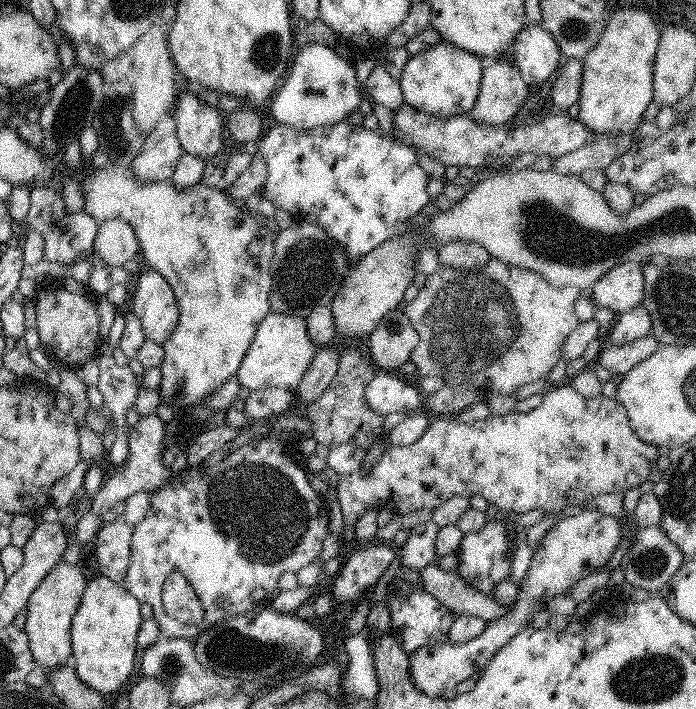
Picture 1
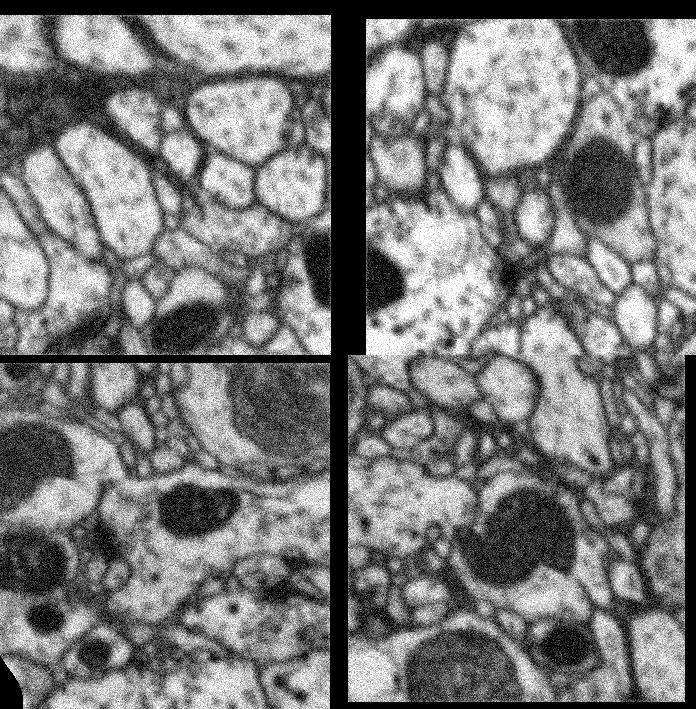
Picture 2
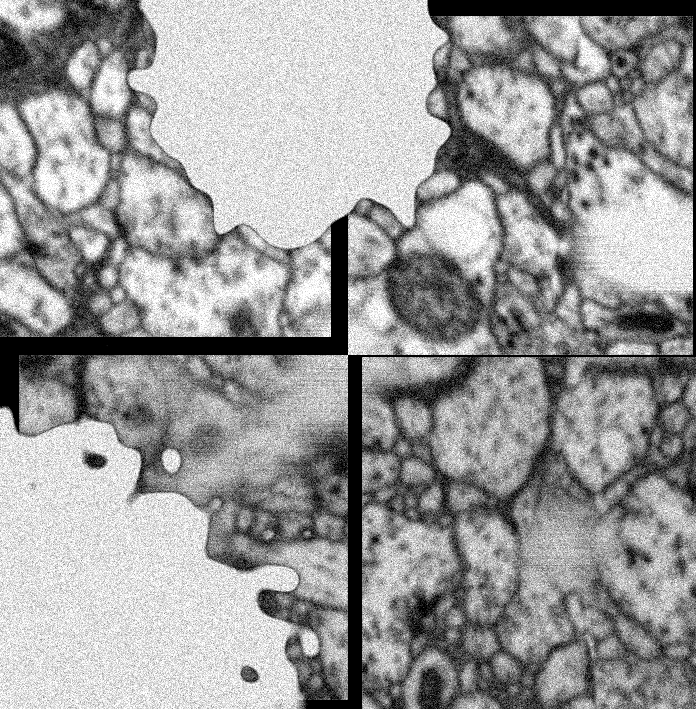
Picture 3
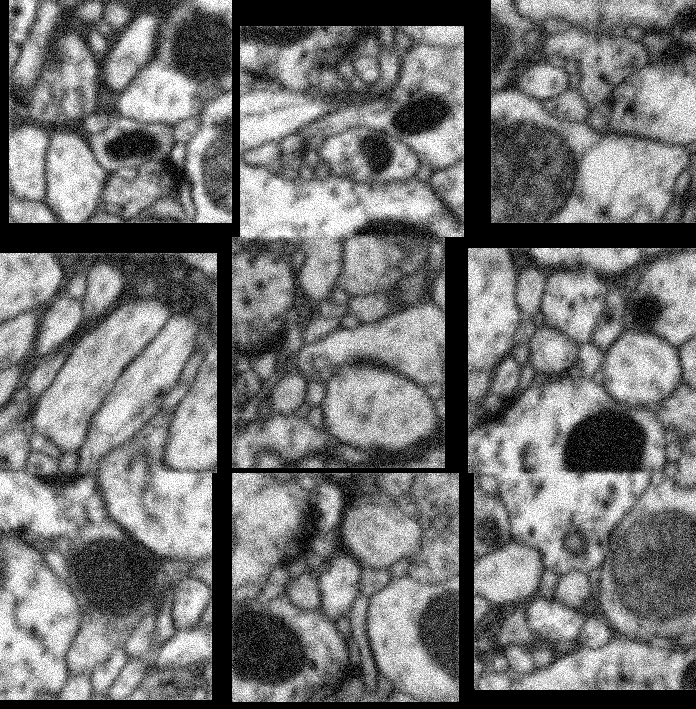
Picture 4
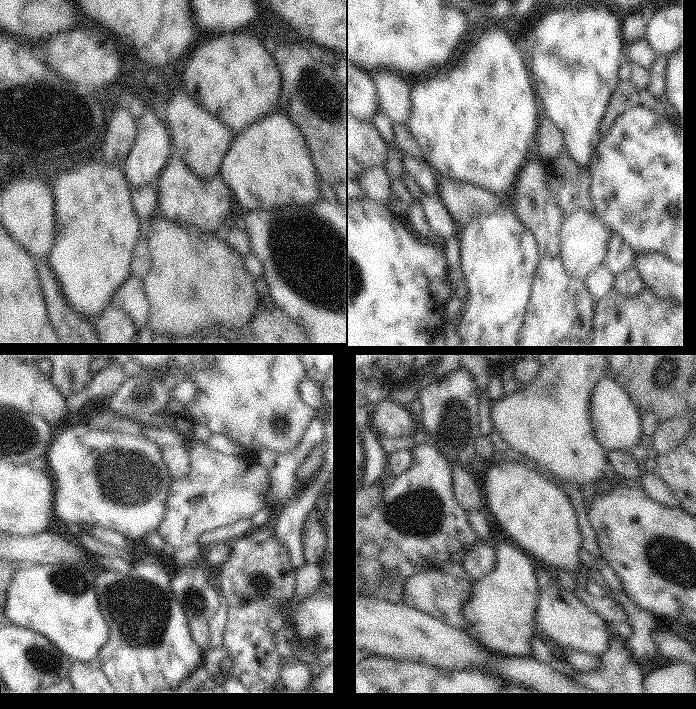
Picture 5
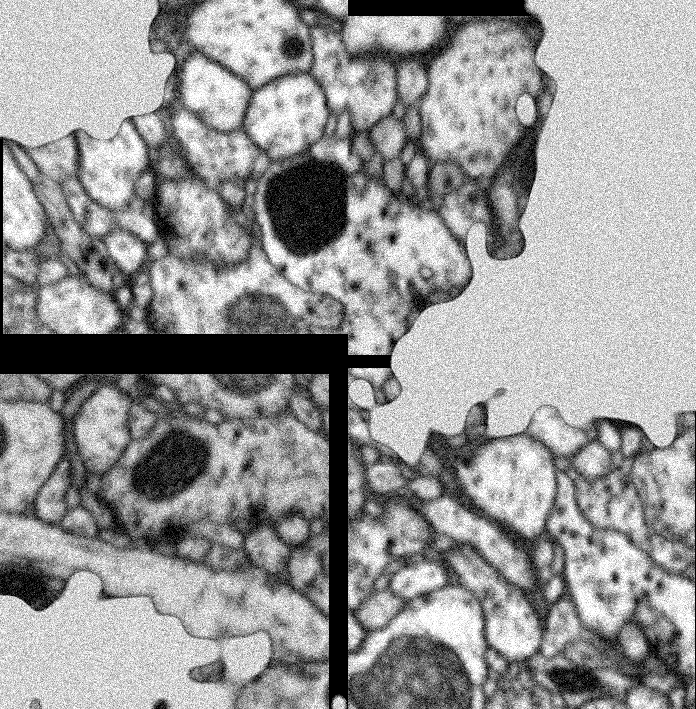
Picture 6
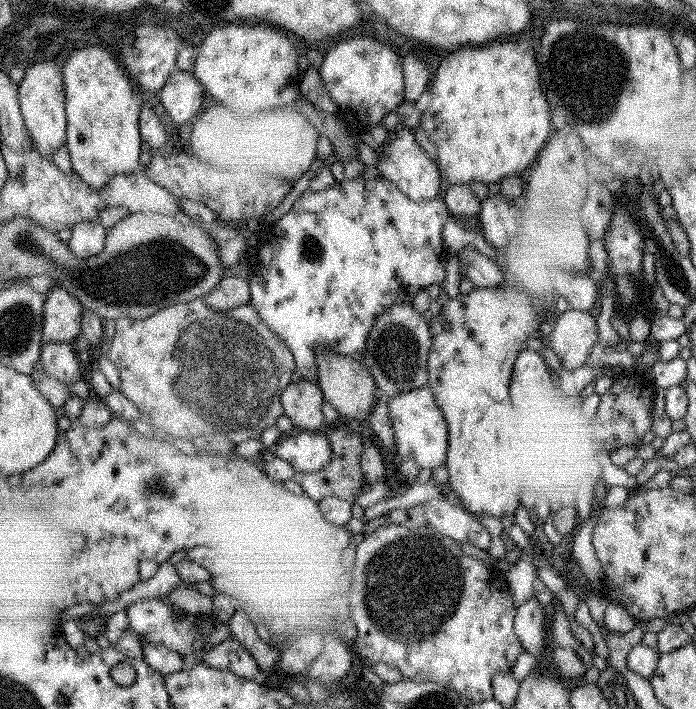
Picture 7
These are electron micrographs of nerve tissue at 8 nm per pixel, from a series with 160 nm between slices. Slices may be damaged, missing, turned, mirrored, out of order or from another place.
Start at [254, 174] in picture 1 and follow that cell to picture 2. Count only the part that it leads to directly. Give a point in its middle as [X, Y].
[569, 271]

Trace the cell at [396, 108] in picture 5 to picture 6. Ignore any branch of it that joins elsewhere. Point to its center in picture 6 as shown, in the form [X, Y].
[411, 80]

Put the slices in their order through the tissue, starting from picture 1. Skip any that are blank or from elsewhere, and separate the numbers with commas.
1, 7, 2, 4, 6, 3, 5

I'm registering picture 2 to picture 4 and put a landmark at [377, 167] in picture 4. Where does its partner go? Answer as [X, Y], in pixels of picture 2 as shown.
[104, 679]

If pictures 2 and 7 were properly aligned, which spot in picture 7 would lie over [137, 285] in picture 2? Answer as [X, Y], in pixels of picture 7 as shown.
[96, 228]

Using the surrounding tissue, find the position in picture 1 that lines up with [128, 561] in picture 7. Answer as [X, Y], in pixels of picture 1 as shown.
[536, 527]

